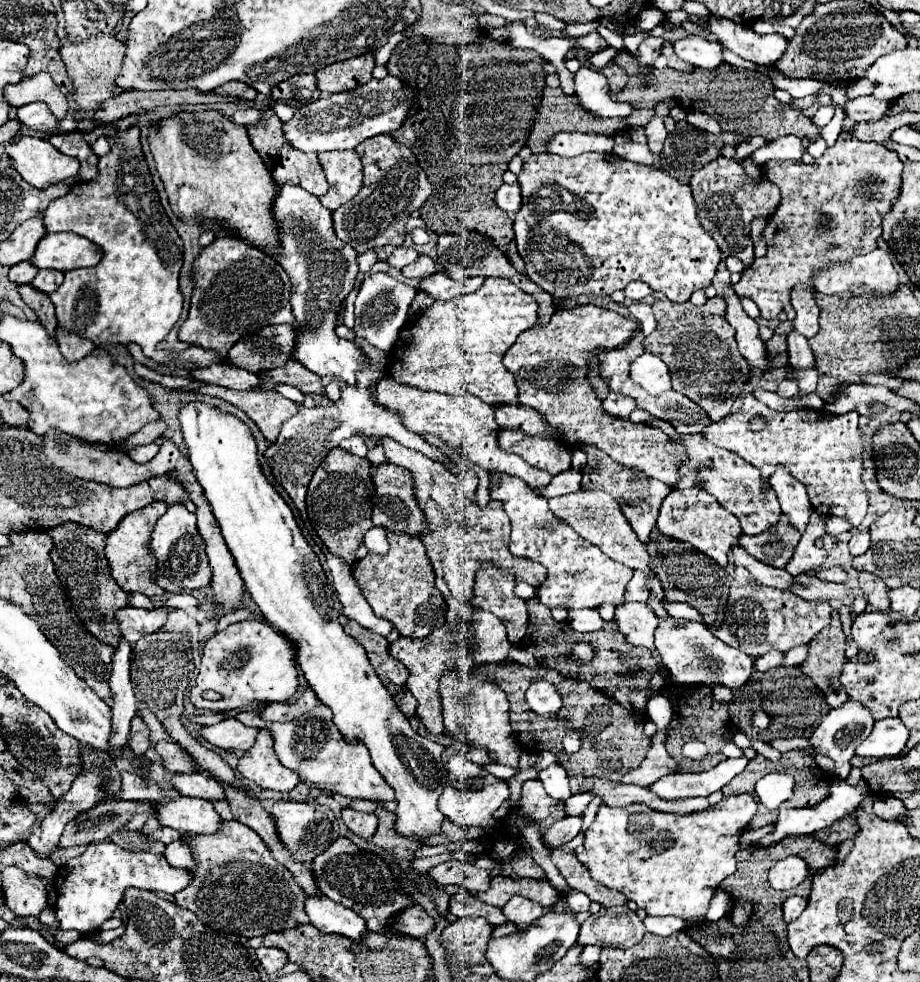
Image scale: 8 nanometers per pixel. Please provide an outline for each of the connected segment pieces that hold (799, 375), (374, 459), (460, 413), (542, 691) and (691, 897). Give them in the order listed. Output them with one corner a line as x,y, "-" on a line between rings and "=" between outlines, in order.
792,369
792,375
798,381
798,395
796,397
804,397
816,389
816,383
818,383
816,369
=
377,444
376,446
369,448
367,459
374,466
388,463
388,460
384,455
384,449
381,444
=
382,373
378,385
378,401
380,405
388,407
390,411
400,415
400,421
404,423
404,427
408,427
408,431
414,433
434,433
438,435
450,449
466,455
472,463
480,465
486,471
508,471
508,475
516,475
520,479
524,479
534,491
542,491
552,475
548,471
542,471
538,467
528,465
522,457
518,455
508,455
506,451
502,451
496,445
496,421
494,421
494,407
482,403
480,399
476,399
476,395
460,395
460,397
448,397
448,395
440,395
440,393
428,393
428,391
420,391
416,387
410,385
402,385
398,381
392,379
392,375
=
544,680
534,681
526,691
526,701
534,713
558,713
562,707
562,699
558,691
=
734,795
722,799
718,805
708,807
700,813
688,815
668,815
652,811
644,805
628,807
608,807
600,805
594,823
584,833
584,851
578,853
578,861
592,871
592,879
604,887
624,893
648,915
674,915
674,917
696,917
704,915
710,899
714,897
718,885
736,871
736,851
738,839
744,833
746,825
756,813
756,801
752,795

